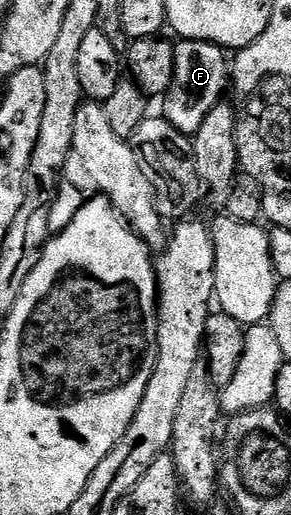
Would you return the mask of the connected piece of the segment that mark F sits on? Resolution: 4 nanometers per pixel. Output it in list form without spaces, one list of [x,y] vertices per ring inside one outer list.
[[[179,40],[174,47],[174,74],[161,102],[161,116],[172,123],[176,131],[192,135],[200,131],[200,123],[208,119],[208,111],[223,100],[225,89],[228,89],[228,57],[222,46],[210,41]]]

